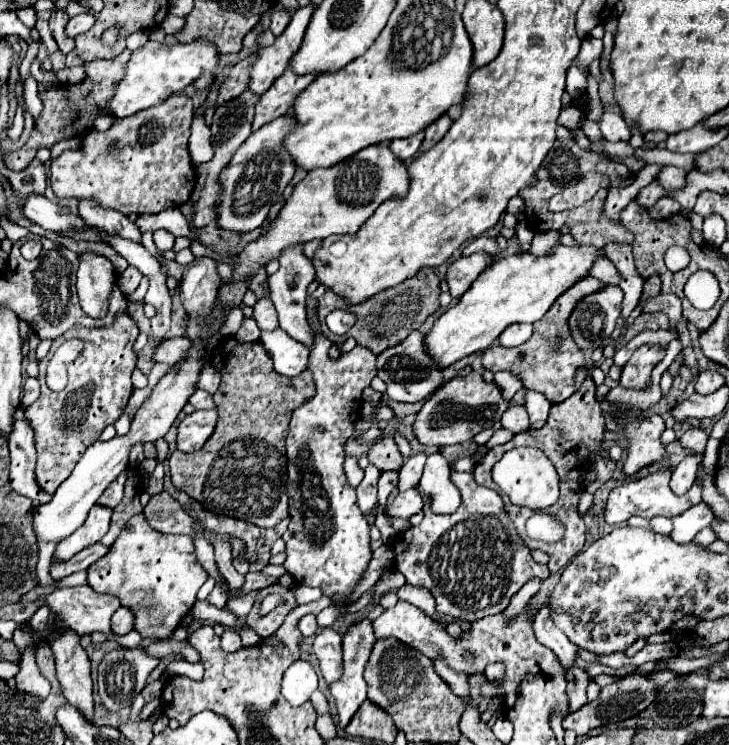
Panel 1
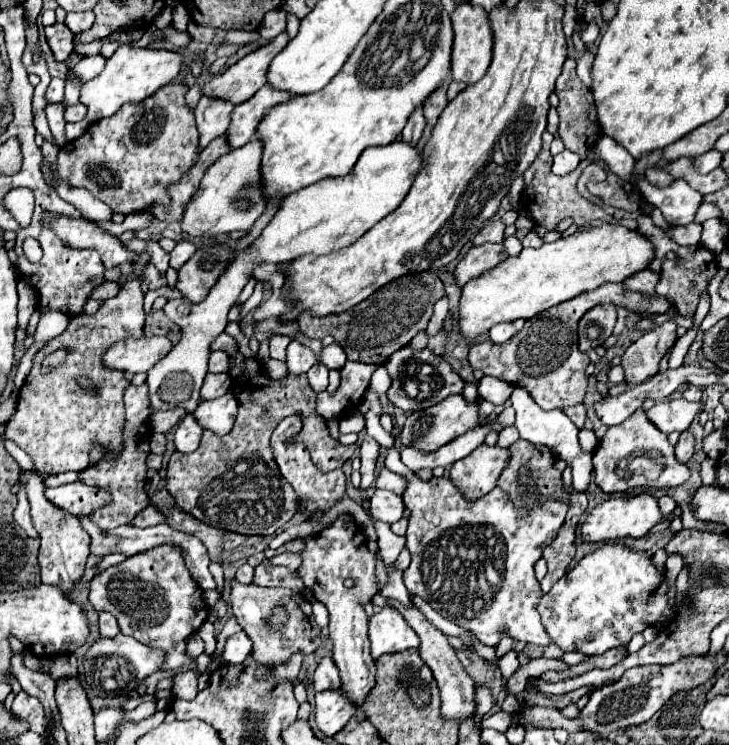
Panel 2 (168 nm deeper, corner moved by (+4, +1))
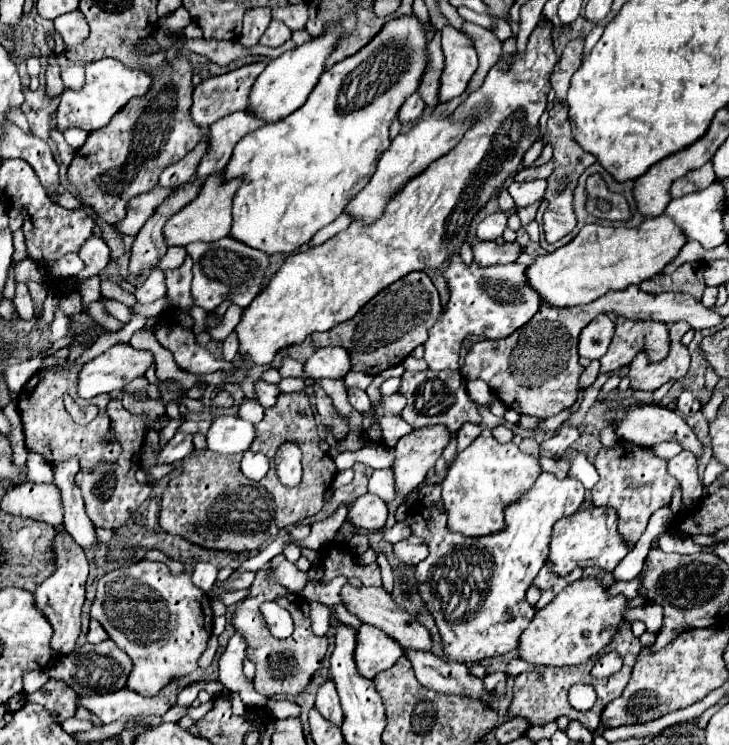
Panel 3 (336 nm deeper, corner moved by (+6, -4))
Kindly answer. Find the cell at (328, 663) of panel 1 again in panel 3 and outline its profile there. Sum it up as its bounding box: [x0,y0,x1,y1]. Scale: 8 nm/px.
[316,680,342,724]

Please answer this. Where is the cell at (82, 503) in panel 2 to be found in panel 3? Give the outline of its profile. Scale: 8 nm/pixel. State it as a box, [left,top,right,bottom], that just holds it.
[2,484,62,524]

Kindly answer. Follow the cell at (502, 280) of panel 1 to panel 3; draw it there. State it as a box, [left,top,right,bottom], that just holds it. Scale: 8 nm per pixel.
[526,218,686,308]

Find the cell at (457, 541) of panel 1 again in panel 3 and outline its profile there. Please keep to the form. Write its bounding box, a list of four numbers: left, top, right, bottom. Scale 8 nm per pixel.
[384,472,584,662]

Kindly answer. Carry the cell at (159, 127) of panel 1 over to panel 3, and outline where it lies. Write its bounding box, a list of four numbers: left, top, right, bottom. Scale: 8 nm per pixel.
[68,62,202,224]

